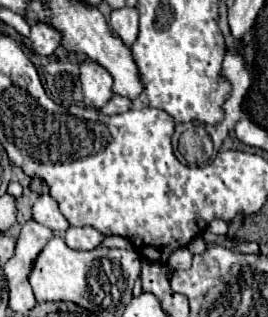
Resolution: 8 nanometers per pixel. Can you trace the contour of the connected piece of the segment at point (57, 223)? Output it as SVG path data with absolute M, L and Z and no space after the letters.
M48 194L38 198L38 202L32 208L32 216L34 216L34 220L38 224L48 226L54 234L64 234L70 228L68 220L60 214L56 200L52 196L48 196Z

